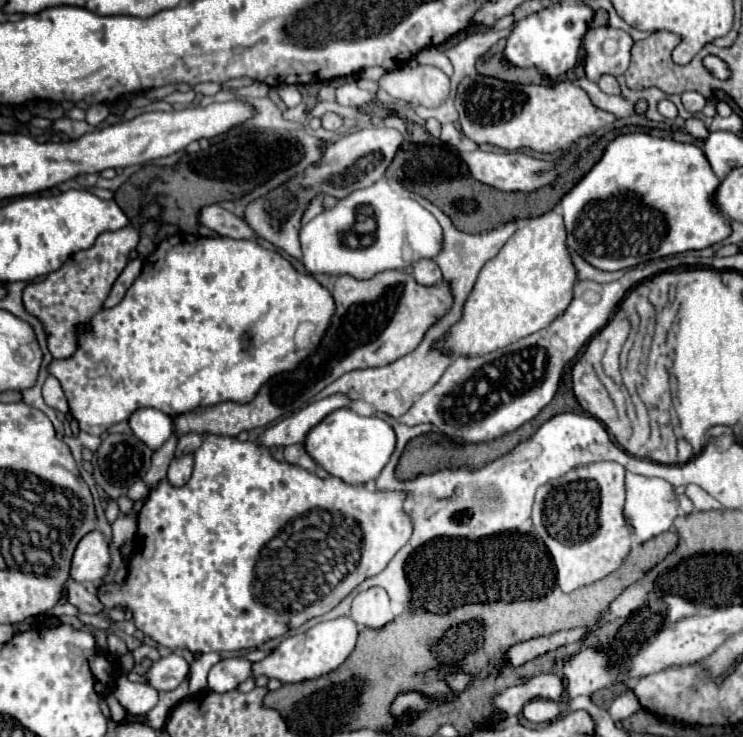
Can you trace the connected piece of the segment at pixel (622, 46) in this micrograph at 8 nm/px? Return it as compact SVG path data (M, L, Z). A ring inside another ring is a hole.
M599 27L599 29L587 31L587 35L583 37L583 47L587 51L585 73L587 73L589 79L599 79L605 73L609 73L609 75L623 75L627 71L627 67L629 67L633 37L627 31L623 31L623 29Z

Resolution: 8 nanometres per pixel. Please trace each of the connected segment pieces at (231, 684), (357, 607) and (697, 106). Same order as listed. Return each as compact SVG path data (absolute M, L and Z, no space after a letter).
M221 659L217 665L211 667L209 671L209 691L217 693L227 693L237 689L239 683L243 683L251 675L251 663L245 659Z
M371 587L363 593L359 593L353 599L353 607L351 607L351 617L355 619L355 623L369 627L369 629L381 629L387 623L393 621L393 613L389 607L389 597L385 593L385 589L381 587Z
M687 91L687 93L683 93L681 95L681 103L683 103L683 107L691 113L691 115L695 115L695 113L699 113L703 107L705 107L705 99L703 99L703 95L699 95L699 93L695 93L695 91Z

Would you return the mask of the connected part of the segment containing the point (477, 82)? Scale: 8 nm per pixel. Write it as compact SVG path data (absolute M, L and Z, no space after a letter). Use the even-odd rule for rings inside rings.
M485 75L465 77L455 91L455 109L463 133L475 143L491 143L503 149L529 147L541 153L553 153L569 147L577 137L595 133L613 123L613 115L597 109L587 93L571 81L553 85L513 85Z

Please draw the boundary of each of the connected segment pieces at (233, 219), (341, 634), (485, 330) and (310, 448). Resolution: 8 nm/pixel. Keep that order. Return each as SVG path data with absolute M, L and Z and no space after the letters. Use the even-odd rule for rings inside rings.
M205 205L199 211L199 223L219 235L233 239L255 239L255 233L233 213L219 205Z
M333 619L321 621L305 633L287 637L275 647L265 659L253 663L253 677L269 677L281 683L301 683L303 679L317 679L319 675L327 675L337 669L353 651L357 641L357 629L353 619Z
M549 211L535 217L523 229L515 231L495 259L485 263L465 303L463 319L439 347L455 355L483 355L511 345L547 327L567 309L575 279L561 215Z
M337 409L307 433L303 445L309 457L329 475L351 485L365 485L375 481L381 469L387 465L395 449L395 433L391 425L379 417L359 417L349 409Z

